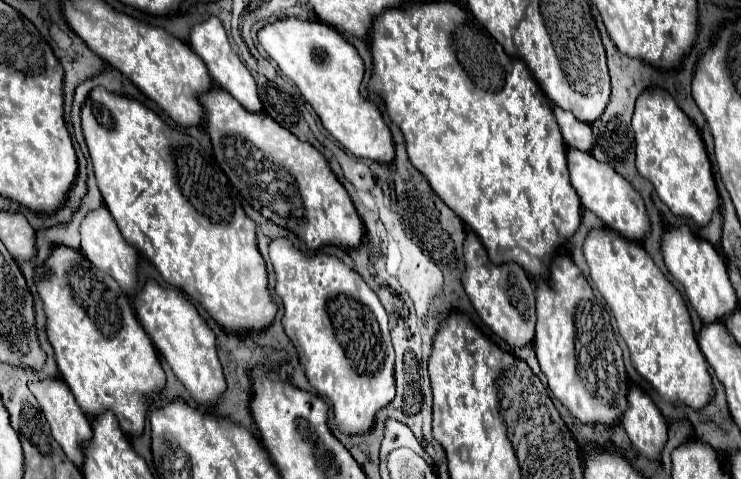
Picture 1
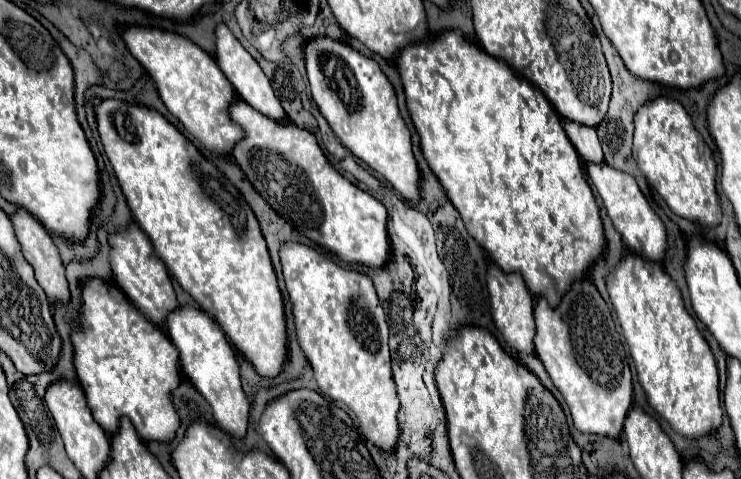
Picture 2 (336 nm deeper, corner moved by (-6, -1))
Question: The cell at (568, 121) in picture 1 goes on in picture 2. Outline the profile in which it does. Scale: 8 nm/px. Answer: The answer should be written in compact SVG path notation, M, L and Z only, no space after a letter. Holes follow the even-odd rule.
M569 120L563 124L563 128L565 128L569 140L573 142L575 150L579 152L579 156L585 162L603 162L603 150L601 150L595 128L589 128L589 126L583 126L577 122L569 122Z

